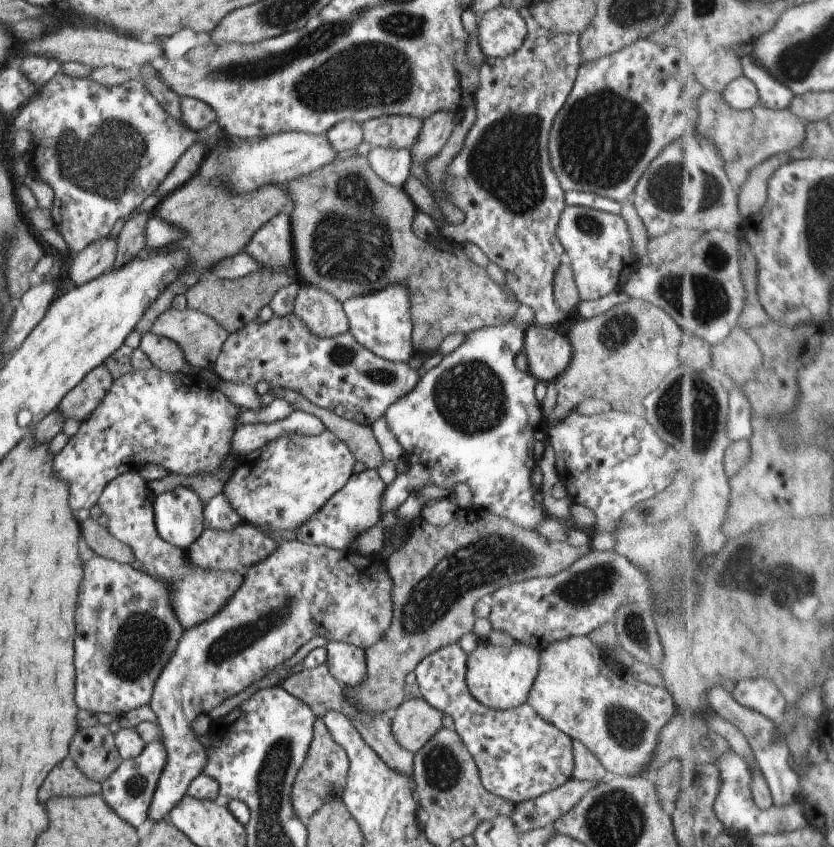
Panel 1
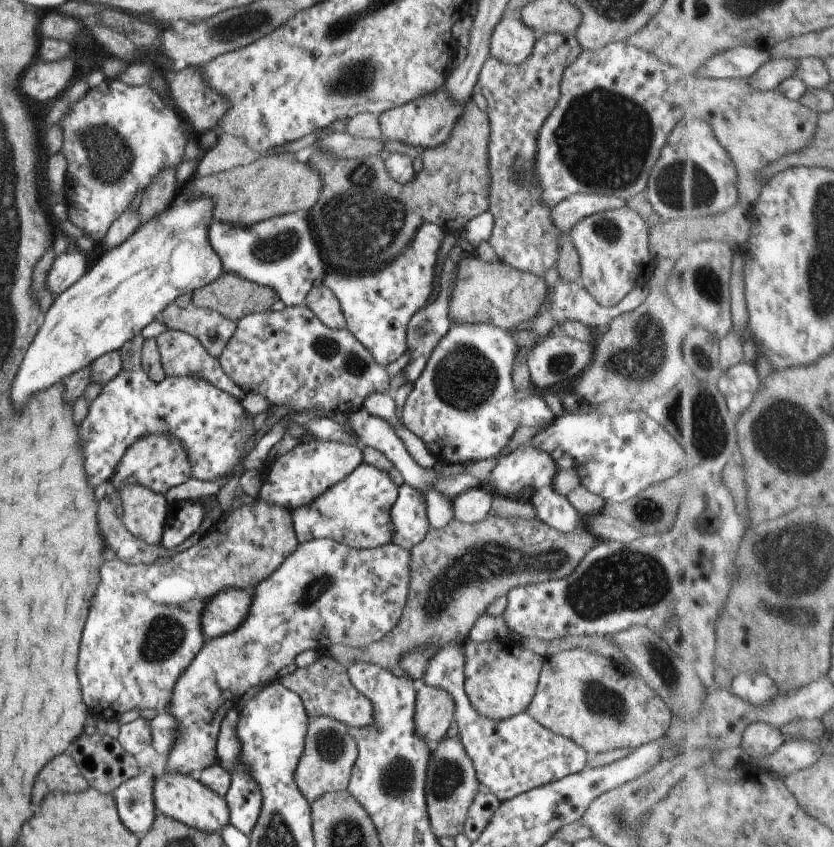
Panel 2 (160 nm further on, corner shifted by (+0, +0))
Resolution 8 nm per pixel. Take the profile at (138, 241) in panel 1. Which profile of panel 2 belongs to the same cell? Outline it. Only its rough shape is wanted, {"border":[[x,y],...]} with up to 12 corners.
{"border":[[163,167],[143,190],[140,224],[177,196],[177,167]]}

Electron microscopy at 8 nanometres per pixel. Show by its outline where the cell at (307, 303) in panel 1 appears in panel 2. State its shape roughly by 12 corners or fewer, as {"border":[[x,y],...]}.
{"border":[[318,282],[305,306],[331,330],[346,328],[335,295]]}

